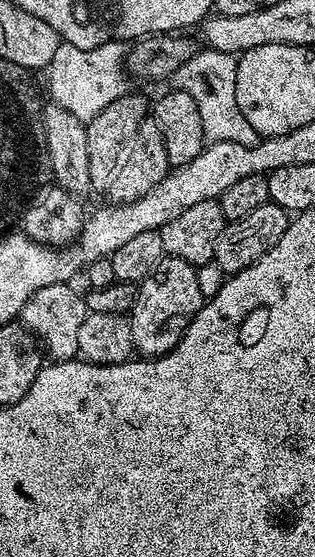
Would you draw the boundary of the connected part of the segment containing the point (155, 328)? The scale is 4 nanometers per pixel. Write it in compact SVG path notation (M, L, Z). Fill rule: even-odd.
M165 254L145 280L141 280L128 316L133 349L141 357L165 356L178 346L190 322L202 310L205 297L198 287L197 265Z

